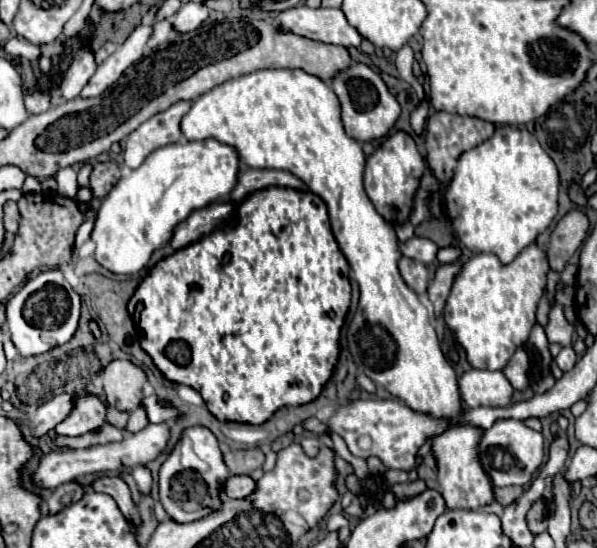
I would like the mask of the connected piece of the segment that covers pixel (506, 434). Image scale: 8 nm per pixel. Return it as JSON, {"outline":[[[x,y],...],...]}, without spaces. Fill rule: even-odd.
{"outline":[[[501,418],[501,422],[495,422],[489,430],[485,430],[483,440],[479,444],[481,464],[489,472],[493,486],[529,484],[535,478],[539,466],[543,464],[543,456],[545,456],[543,434],[527,428],[523,422],[513,420],[513,418],[507,418],[507,420]]]}

